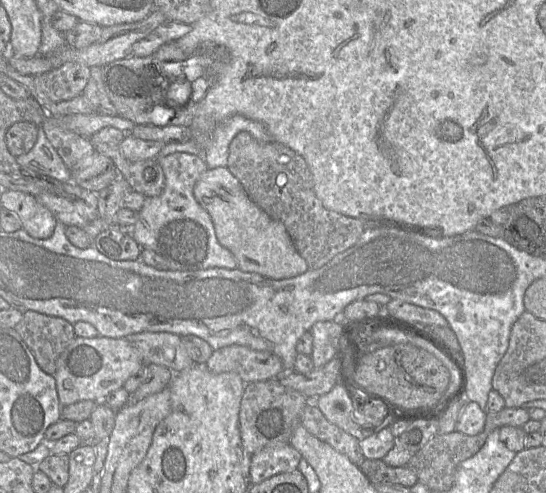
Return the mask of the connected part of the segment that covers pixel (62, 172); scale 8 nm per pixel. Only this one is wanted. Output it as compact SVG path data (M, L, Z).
M40 124L37 128L38 136L35 145L28 153L16 157L16 161L24 169L64 183L72 181L71 171L48 140L43 125Z

